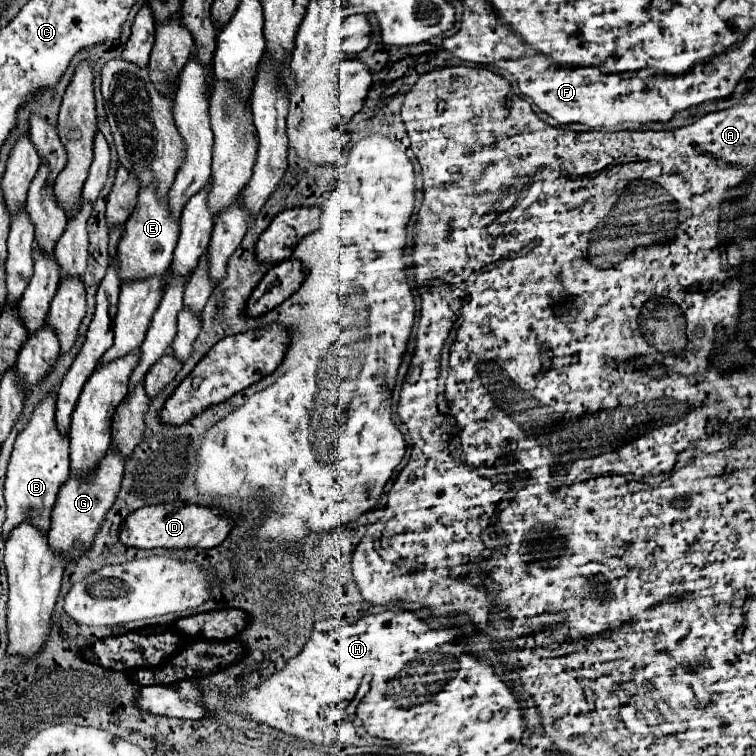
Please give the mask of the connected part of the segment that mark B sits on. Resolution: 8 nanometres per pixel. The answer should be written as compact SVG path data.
M47 393L45 399L35 407L25 429L17 435L5 481L5 501L7 501L7 519L3 525L3 537L25 519L25 511L31 513L31 523L47 531L51 523L51 509L57 499L59 487L67 481L69 471L69 433L61 433L55 423L57 395Z

